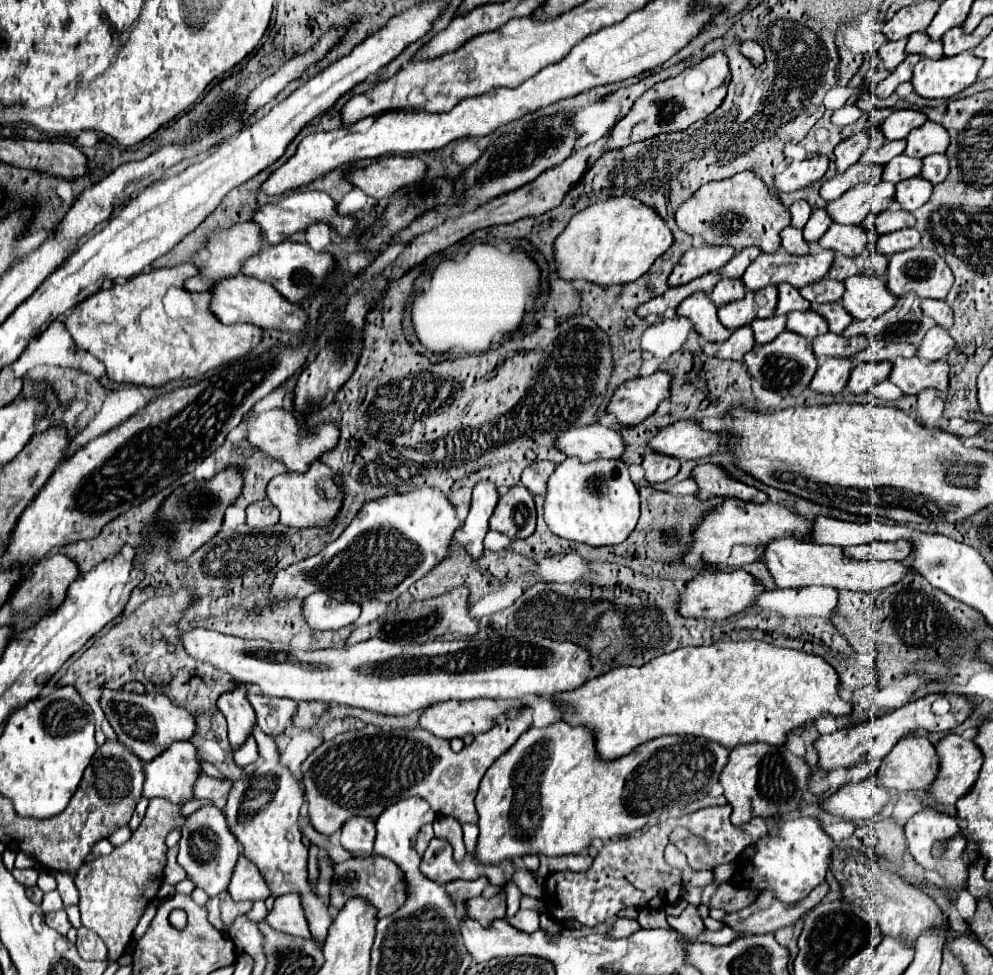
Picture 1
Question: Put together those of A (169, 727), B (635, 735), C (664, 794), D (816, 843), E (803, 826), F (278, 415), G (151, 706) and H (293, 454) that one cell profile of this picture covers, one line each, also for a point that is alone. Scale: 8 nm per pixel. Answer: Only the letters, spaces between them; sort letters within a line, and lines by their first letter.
A G
B
C
D E
F H

